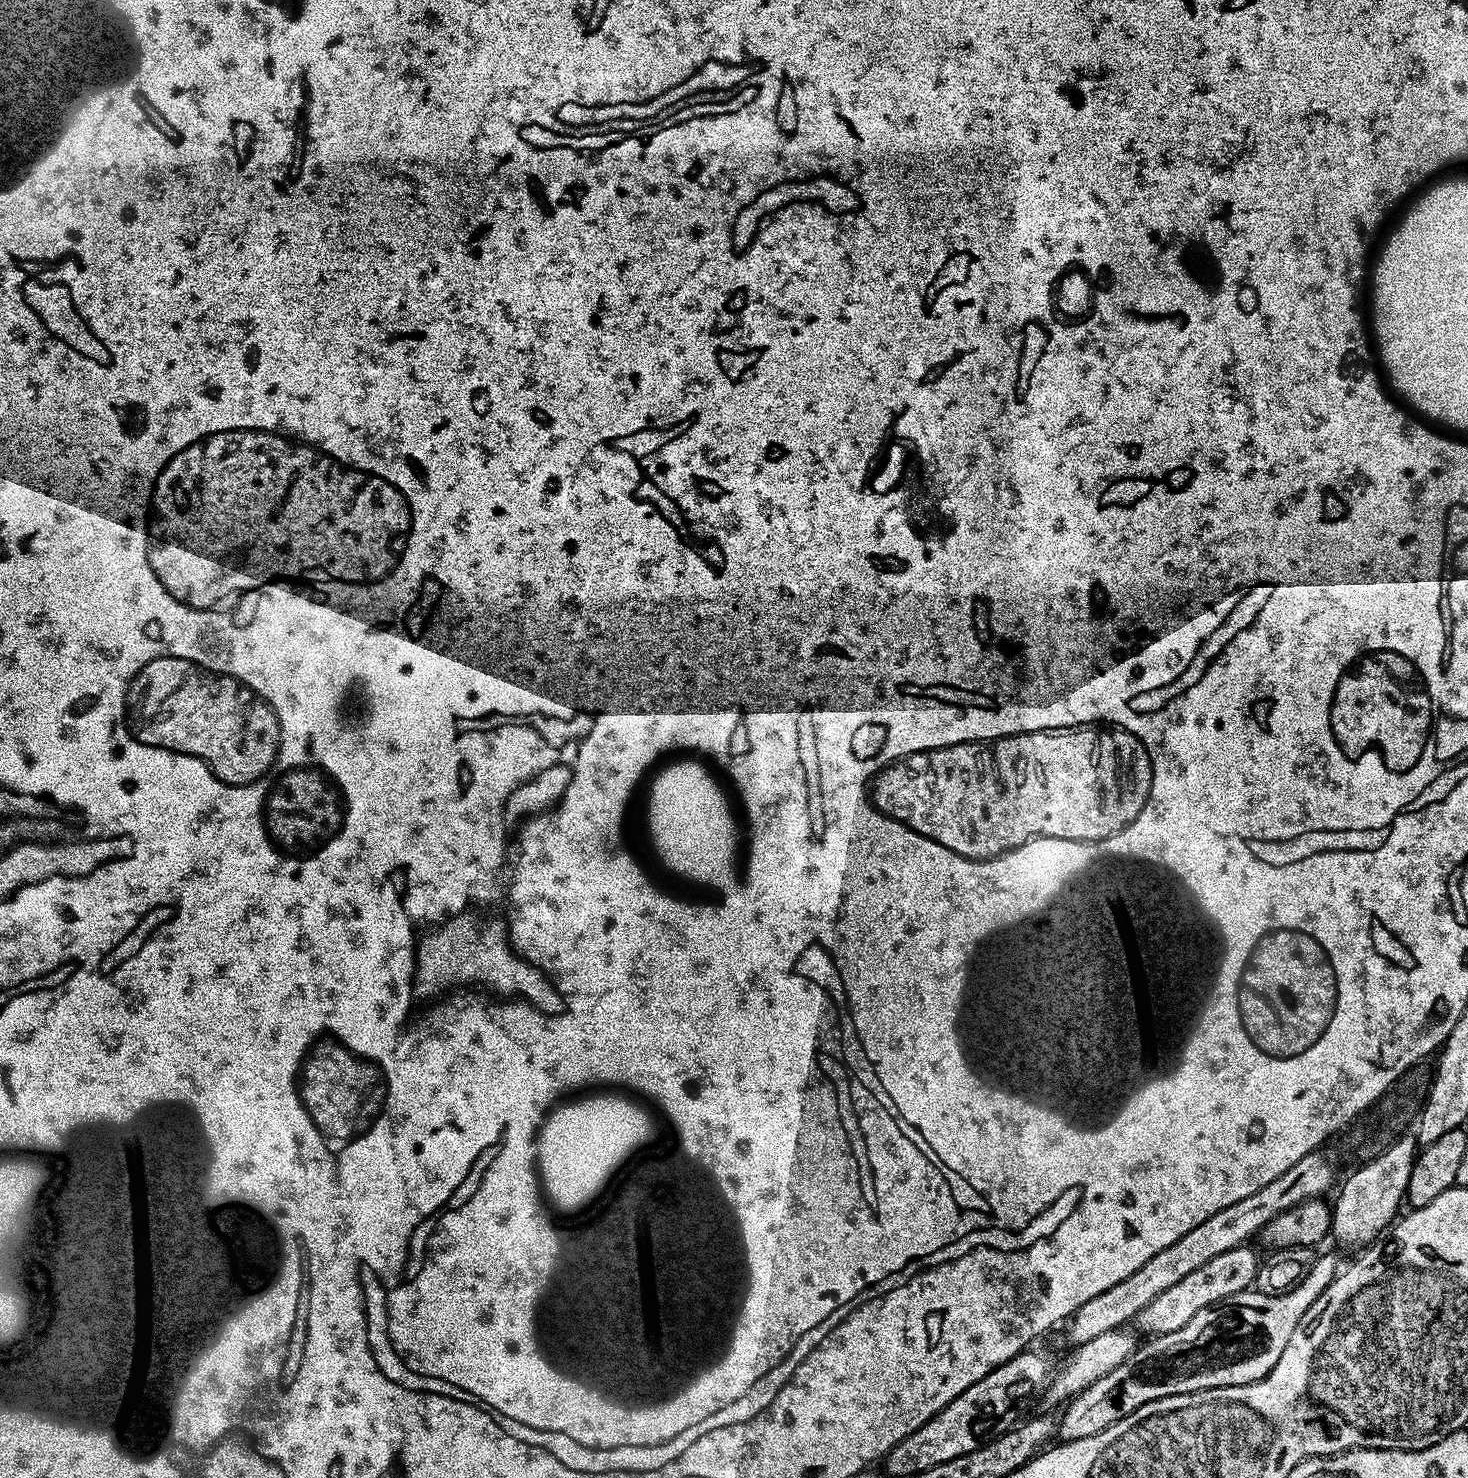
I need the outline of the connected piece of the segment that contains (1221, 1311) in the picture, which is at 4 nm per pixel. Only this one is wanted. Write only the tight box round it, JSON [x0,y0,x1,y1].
[1058,1254,1337,1441]

